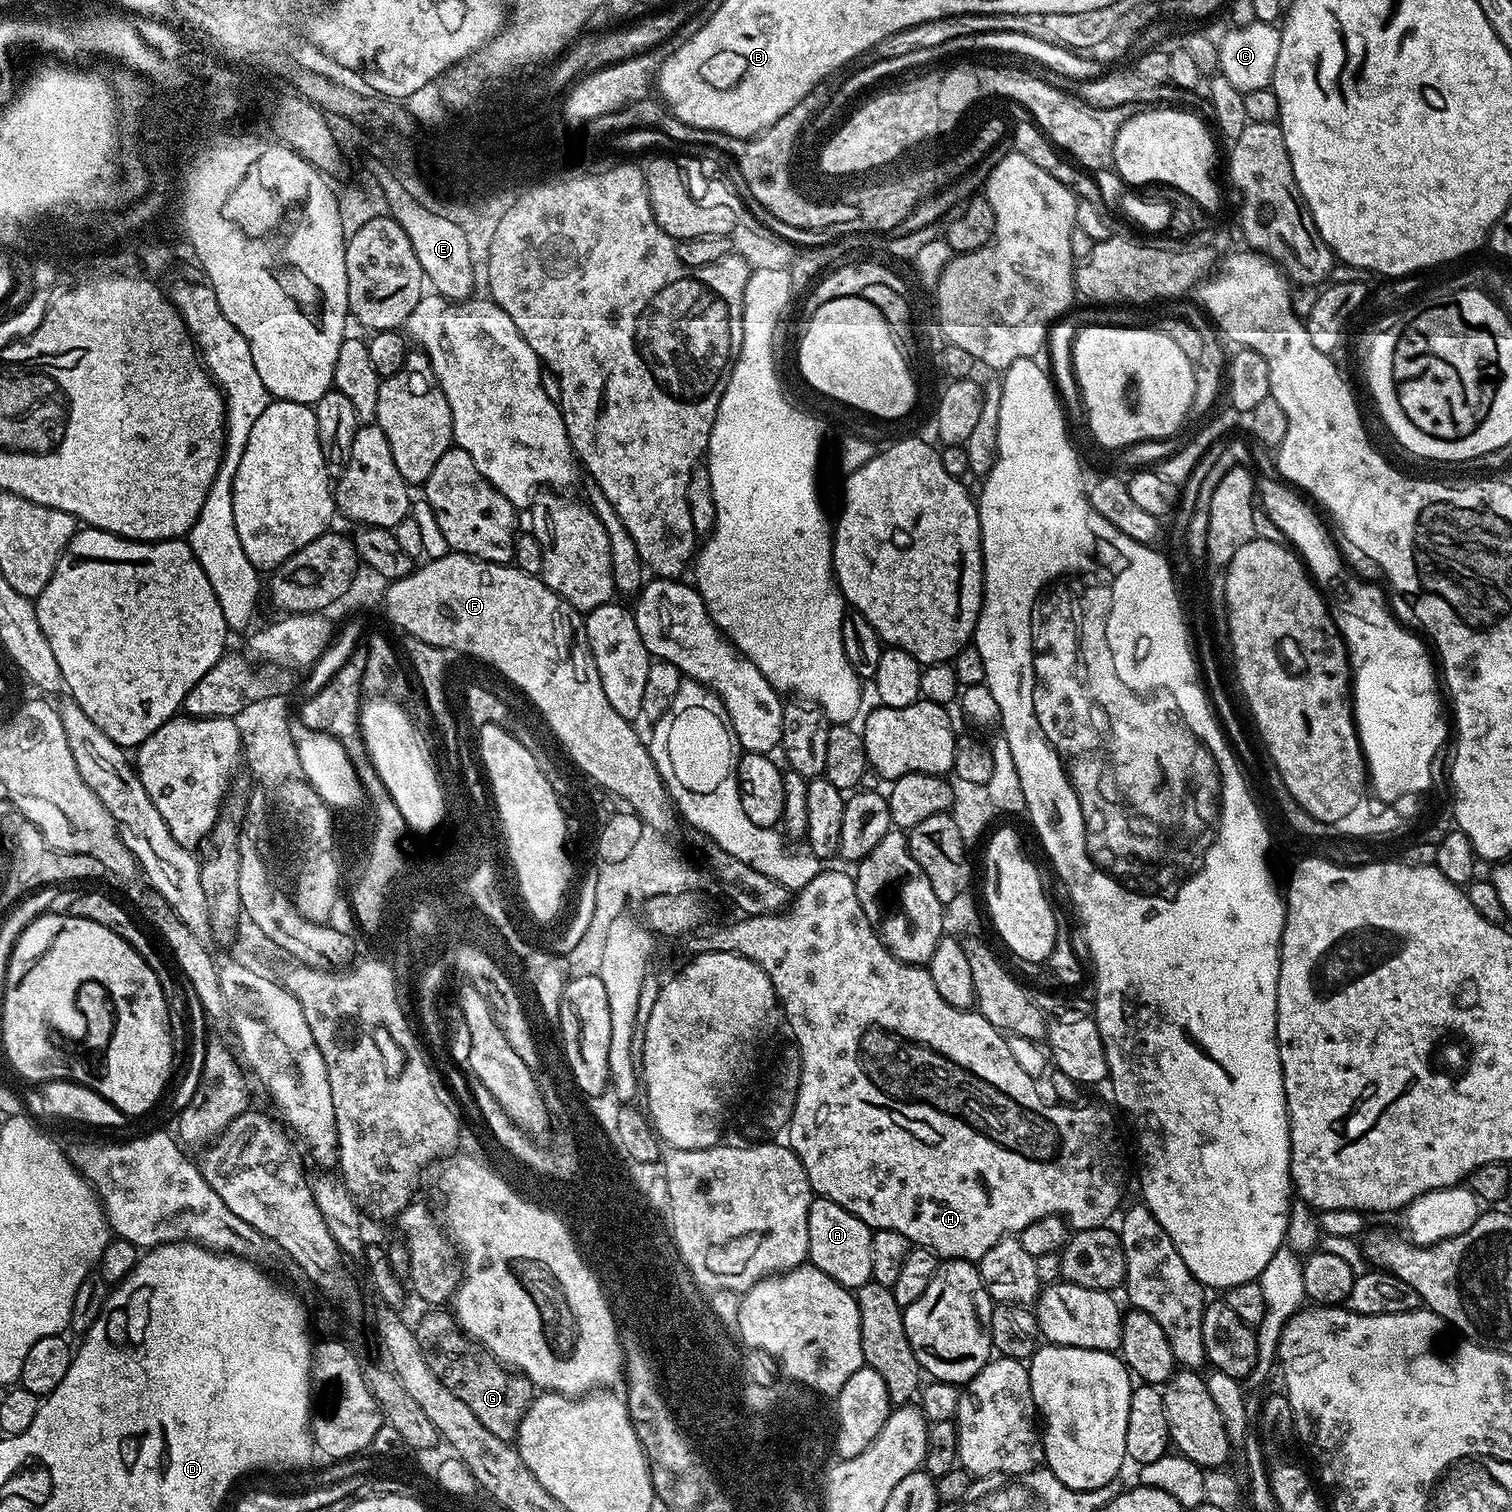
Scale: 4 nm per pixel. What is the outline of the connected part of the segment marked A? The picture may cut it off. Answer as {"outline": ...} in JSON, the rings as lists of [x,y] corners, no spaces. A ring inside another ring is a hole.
{"outline":[[[823,1198],[813,1199],[808,1211],[808,1260],[811,1267],[822,1270],[843,1288],[855,1290],[872,1280],[870,1242],[873,1229],[850,1210]]]}

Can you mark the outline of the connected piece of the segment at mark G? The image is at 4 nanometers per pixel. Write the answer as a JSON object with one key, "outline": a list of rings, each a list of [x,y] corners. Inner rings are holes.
{"outline":[[[428,1310],[428,1313],[414,1324],[414,1331],[426,1366],[445,1384],[447,1390],[466,1402],[471,1413],[482,1426],[498,1438],[515,1441],[524,1412],[534,1399],[534,1385],[523,1374],[510,1374],[492,1353],[476,1343],[459,1324],[455,1315],[448,1310]]]}

